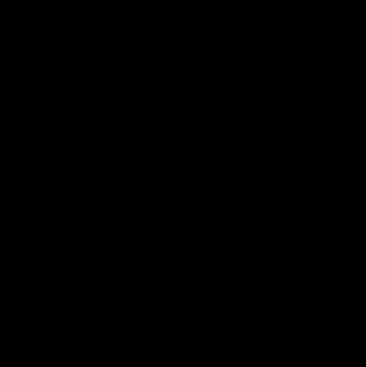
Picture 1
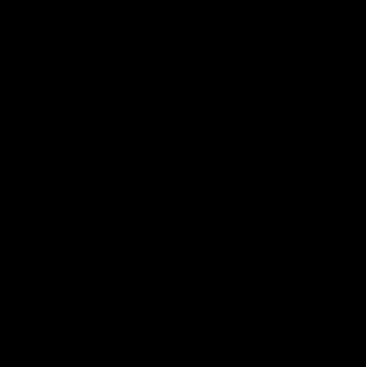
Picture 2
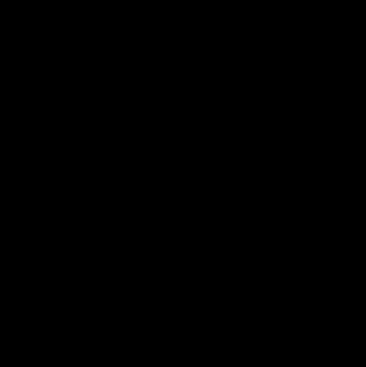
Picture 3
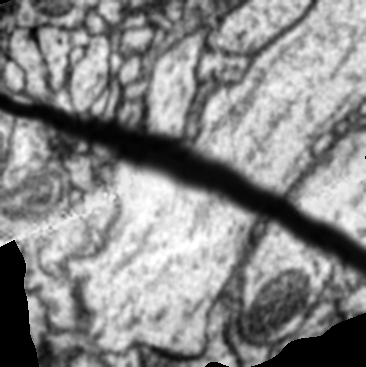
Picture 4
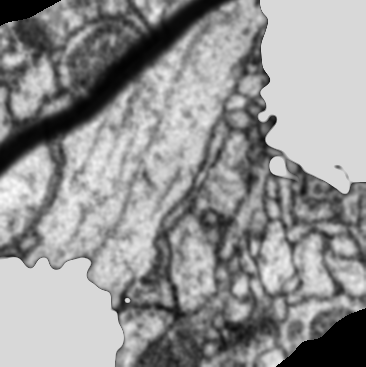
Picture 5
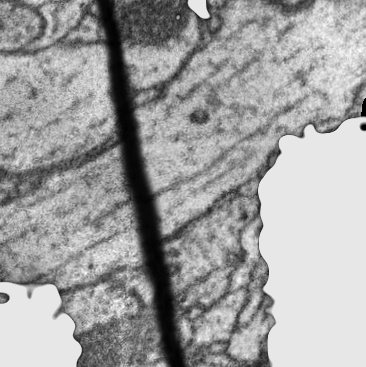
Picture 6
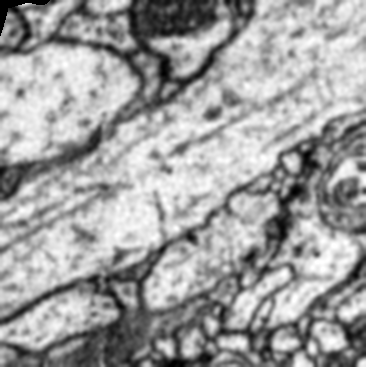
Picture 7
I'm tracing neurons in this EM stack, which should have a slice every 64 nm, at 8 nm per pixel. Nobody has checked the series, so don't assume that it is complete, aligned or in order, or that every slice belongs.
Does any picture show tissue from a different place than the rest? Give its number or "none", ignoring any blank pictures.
none

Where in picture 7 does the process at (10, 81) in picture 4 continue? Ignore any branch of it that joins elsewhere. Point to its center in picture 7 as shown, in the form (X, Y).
(285, 340)

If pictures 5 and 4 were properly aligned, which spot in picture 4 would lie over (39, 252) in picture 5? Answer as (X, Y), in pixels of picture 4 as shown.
(317, 131)

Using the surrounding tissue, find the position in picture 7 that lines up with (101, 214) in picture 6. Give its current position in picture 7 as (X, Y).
(79, 221)

